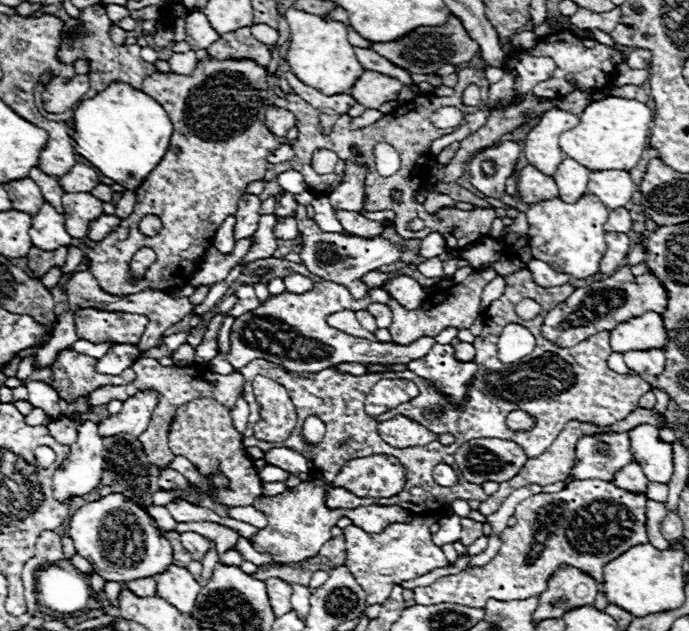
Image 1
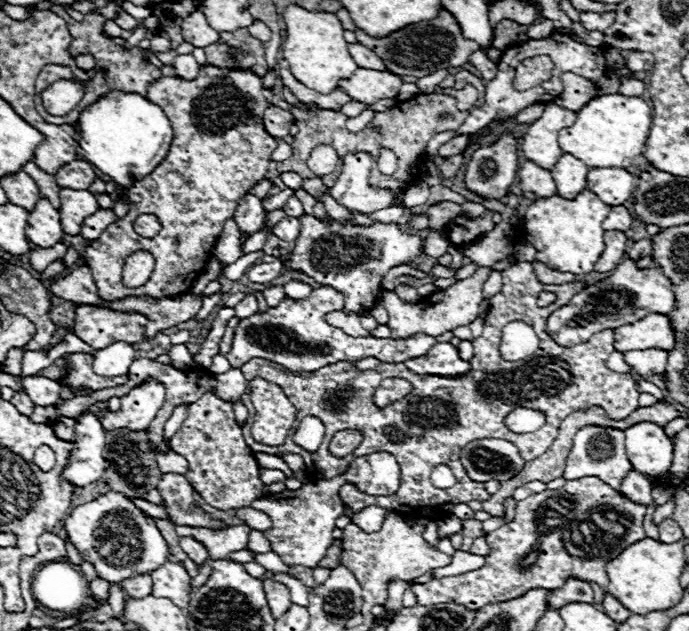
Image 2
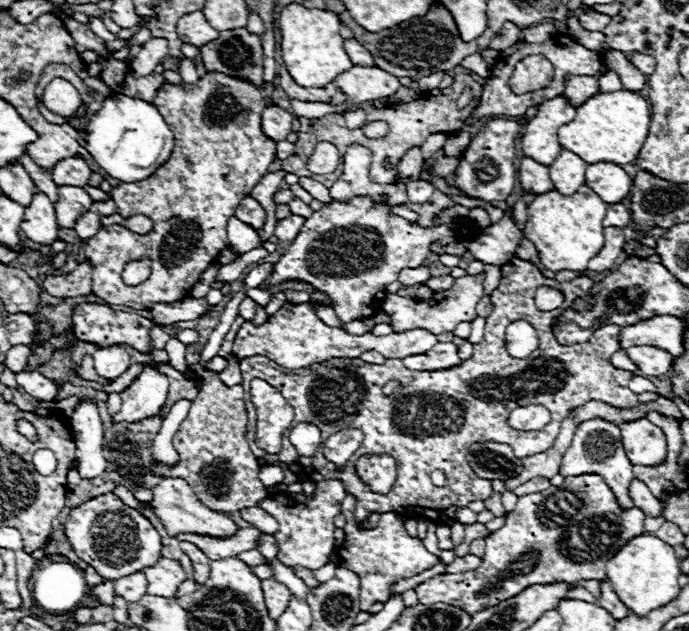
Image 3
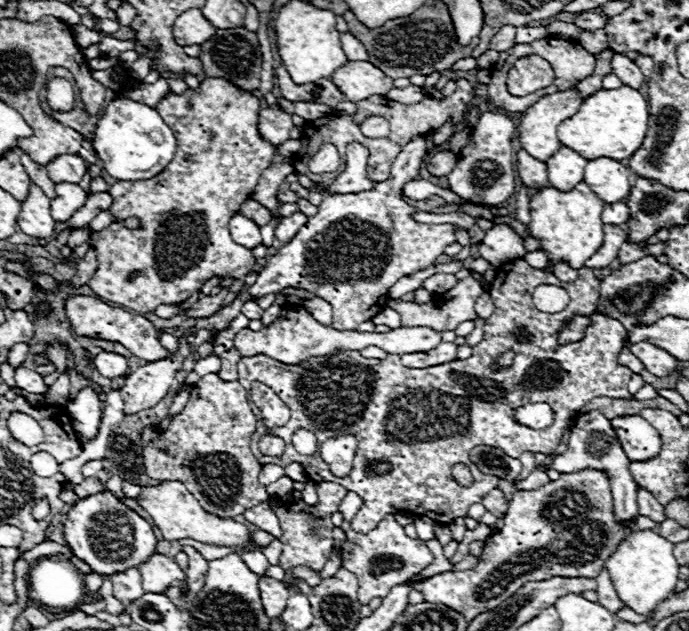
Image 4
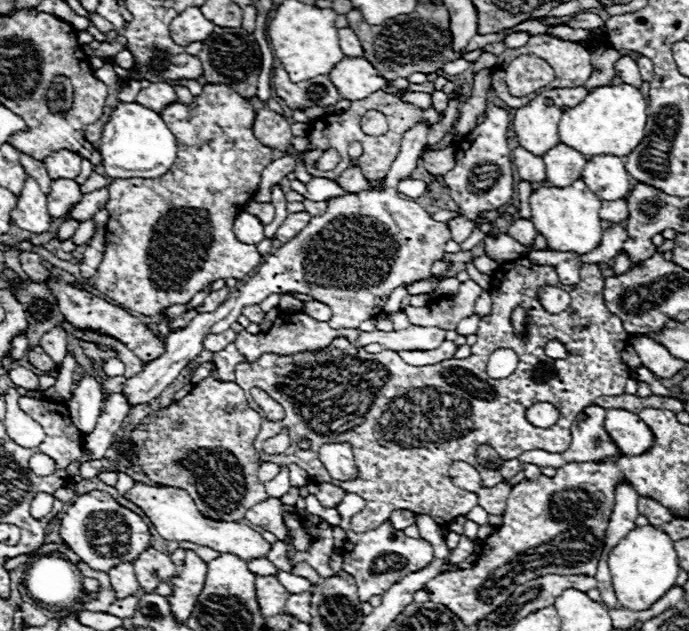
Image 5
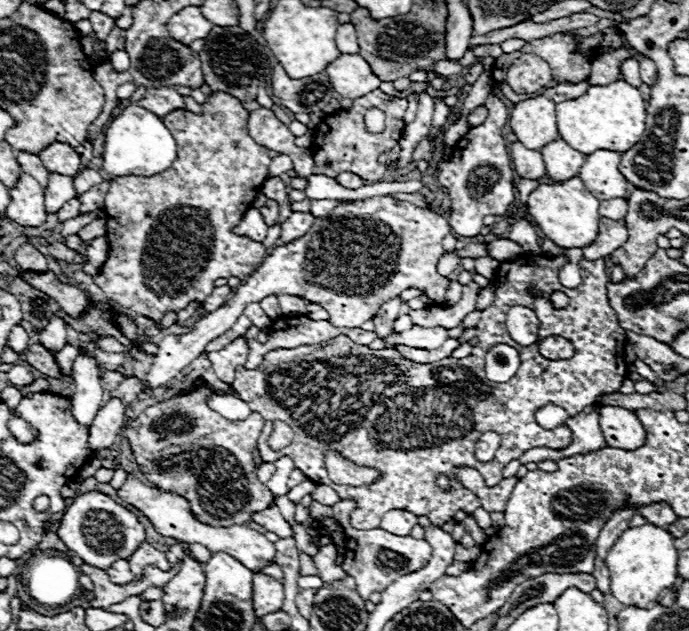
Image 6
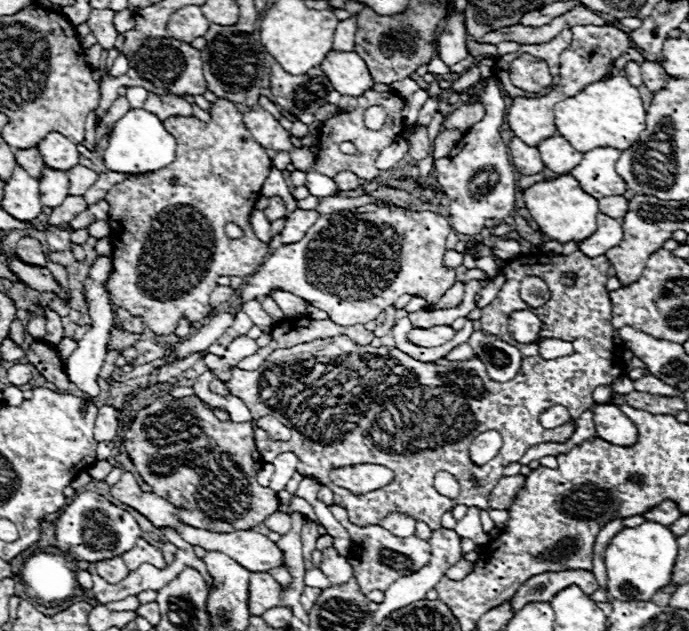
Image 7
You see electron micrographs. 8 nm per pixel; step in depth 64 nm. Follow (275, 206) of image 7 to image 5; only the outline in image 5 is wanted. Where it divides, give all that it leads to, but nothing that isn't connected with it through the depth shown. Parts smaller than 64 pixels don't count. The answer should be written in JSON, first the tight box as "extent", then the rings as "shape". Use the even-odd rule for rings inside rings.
{"extent":[244,200,274,224],"shape":[[[250,200],[248,208],[244,208],[244,212],[250,212],[250,214],[258,216],[262,224],[270,224],[270,222],[274,220],[274,204],[272,204],[272,202],[268,202],[268,204],[258,204],[258,202]]]}

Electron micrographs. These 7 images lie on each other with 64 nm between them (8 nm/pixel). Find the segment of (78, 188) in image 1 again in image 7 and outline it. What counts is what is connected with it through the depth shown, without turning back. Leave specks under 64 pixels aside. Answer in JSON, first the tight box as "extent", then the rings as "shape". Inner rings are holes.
{"extent":[40,132,78,170],"shape":[[[50,132],[46,134],[40,144],[40,154],[46,166],[54,168],[54,170],[70,170],[78,164],[78,150],[76,144],[72,144],[66,136],[62,136],[60,132]]]}

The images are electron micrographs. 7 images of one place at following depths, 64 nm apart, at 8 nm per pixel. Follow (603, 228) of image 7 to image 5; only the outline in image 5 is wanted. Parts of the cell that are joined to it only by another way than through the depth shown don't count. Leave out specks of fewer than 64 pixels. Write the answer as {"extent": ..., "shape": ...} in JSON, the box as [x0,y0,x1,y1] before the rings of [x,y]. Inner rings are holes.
{"extent":[582,220,628,264],"shape":[[[602,220],[602,240],[600,240],[598,248],[594,248],[592,252],[582,256],[582,262],[584,264],[604,264],[604,262],[612,260],[622,250],[626,238],[628,238],[628,234],[626,234],[624,226]]]}

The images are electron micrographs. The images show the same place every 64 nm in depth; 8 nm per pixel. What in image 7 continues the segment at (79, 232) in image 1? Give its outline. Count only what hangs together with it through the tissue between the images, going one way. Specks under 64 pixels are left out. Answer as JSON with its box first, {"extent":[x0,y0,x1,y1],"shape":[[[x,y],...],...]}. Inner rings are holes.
{"extent":[40,166,68,206],"shape":[[[44,166],[40,176],[40,200],[44,206],[60,206],[62,200],[68,196],[68,178],[62,170],[54,170]]]}

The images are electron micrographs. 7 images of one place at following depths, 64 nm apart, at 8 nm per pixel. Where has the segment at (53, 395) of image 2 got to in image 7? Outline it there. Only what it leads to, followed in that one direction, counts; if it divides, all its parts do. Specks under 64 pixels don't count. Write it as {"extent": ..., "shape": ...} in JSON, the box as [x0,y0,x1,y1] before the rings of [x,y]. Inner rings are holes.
{"extent":[8,364,32,386],"shape":[[[14,364],[14,366],[8,368],[8,380],[10,380],[10,384],[14,384],[14,386],[28,384],[30,378],[32,378],[32,374],[30,374],[30,370],[28,370],[26,364]]]}

